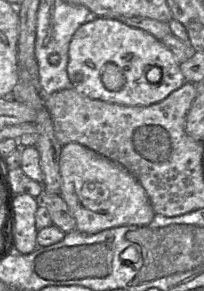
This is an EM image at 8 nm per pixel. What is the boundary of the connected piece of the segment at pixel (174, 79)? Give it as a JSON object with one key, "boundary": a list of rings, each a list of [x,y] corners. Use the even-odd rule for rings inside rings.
{"boundary":[[[102,17],[85,22],[74,33],[69,44],[67,74],[72,86],[79,93],[91,99],[125,106],[149,106],[158,103],[186,82],[180,70],[180,63],[178,63],[173,53],[160,40],[144,30],[130,27],[117,19]],[[109,62],[116,64],[122,70],[125,78],[124,86],[118,91],[106,89],[101,80],[102,67]],[[152,66],[159,67],[162,72],[161,80],[157,83],[149,82],[146,77],[148,70]]]}

